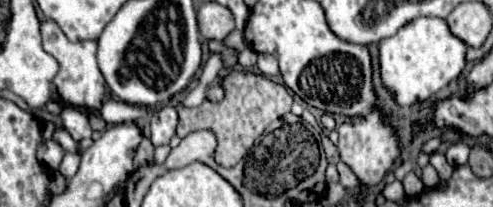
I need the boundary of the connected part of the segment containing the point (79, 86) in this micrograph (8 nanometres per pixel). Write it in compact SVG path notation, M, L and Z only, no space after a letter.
M50 19L40 23L40 33L42 33L42 39L44 39L44 51L50 53L60 65L60 71L56 73L56 77L52 81L60 101L64 101L66 105L76 107L80 111L100 111L104 97L106 97L106 81L102 79L102 71L98 69L96 41L76 41L76 43L72 43L62 33L62 29Z

